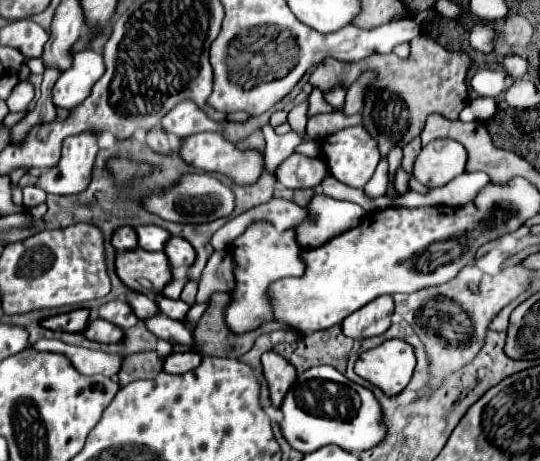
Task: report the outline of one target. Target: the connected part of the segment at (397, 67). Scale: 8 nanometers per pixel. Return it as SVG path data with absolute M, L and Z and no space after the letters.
M411 47L409 59L401 59L397 55L379 55L373 53L357 63L341 63L337 59L323 59L315 71L309 75L309 83L327 91L335 83L349 87L357 75L365 69L375 69L379 73L377 81L371 85L365 97L363 109L363 125L375 135L379 141L381 155L393 145L405 145L413 137L417 137L425 125L429 113L441 113L447 119L457 119L461 109L467 105L467 69L471 61L465 53L449 53L443 47Z

